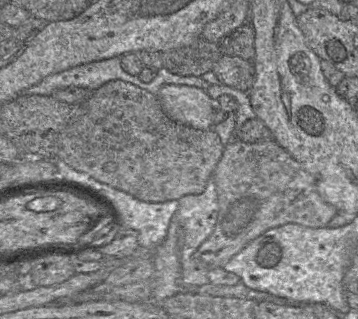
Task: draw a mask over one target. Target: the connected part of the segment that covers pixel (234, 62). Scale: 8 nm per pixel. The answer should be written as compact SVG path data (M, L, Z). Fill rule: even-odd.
M222 55L212 72L223 85L249 92L255 81L255 67L252 61L237 56Z

